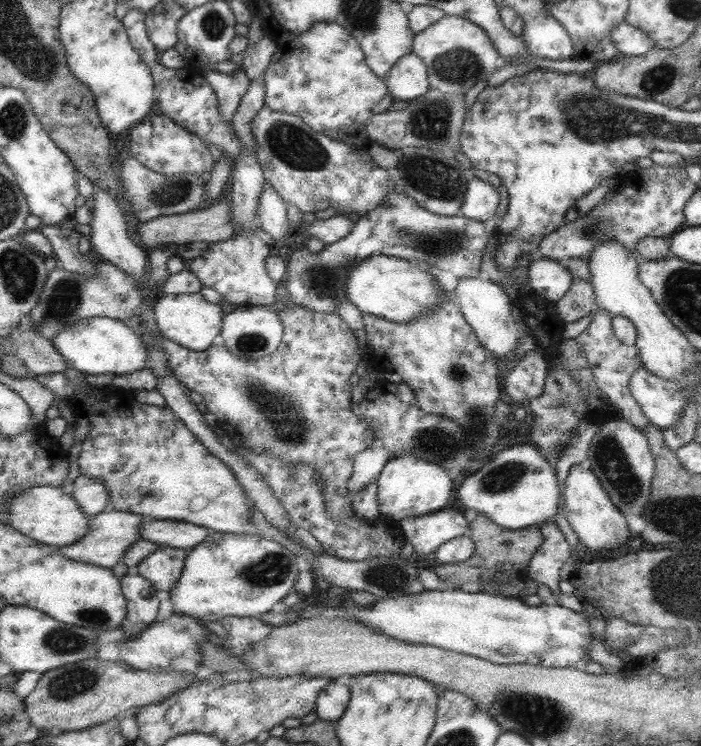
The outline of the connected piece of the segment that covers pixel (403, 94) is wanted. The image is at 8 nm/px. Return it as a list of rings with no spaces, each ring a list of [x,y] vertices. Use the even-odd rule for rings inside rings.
[[[407,54],[383,78],[393,102],[413,102],[429,90],[427,66],[415,54]]]

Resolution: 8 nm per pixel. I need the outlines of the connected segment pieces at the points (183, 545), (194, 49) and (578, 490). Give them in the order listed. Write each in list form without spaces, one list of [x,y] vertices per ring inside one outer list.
[[[143,520],[141,522],[141,540],[157,544],[161,548],[193,550],[205,542],[207,528],[193,526],[187,522],[161,522],[161,520]]]
[[[207,2],[203,6],[197,6],[193,10],[189,10],[187,14],[183,14],[183,18],[179,18],[177,22],[177,44],[173,46],[185,60],[195,60],[201,64],[217,64],[227,60],[229,52],[229,44],[231,40],[237,36],[233,26],[235,16],[231,14],[231,8],[227,6],[229,2]]]
[[[575,464],[569,468],[569,476],[565,478],[563,486],[563,502],[567,510],[567,522],[571,530],[577,534],[579,542],[587,546],[585,550],[595,554],[595,552],[605,552],[605,550],[615,550],[617,546],[625,544],[629,540],[625,516],[617,510],[617,506],[611,504],[607,498],[607,492],[599,484],[599,478],[591,472],[587,464]]]

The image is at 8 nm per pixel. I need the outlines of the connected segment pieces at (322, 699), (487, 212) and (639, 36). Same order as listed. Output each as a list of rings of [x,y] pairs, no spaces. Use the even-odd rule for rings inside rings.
[[[335,680],[325,684],[323,690],[317,694],[315,698],[315,714],[317,714],[317,722],[325,722],[325,724],[335,724],[341,714],[347,708],[351,690],[349,686],[337,684]]]
[[[469,178],[459,214],[471,222],[485,222],[493,218],[497,204],[499,204],[499,194],[493,186],[477,178]]]
[[[625,22],[615,26],[609,34],[611,34],[611,42],[613,42],[615,50],[619,50],[619,56],[637,58],[637,56],[647,54],[655,46],[653,40],[645,32],[635,30],[635,28],[627,26]]]

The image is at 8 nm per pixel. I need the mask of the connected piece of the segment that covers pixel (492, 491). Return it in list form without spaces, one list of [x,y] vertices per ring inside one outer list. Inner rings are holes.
[[[523,444],[495,454],[491,462],[483,464],[461,482],[455,496],[459,506],[465,510],[471,508],[505,530],[521,530],[533,528],[541,522],[551,522],[561,494],[557,488],[555,468],[547,464],[547,458],[535,446]]]

